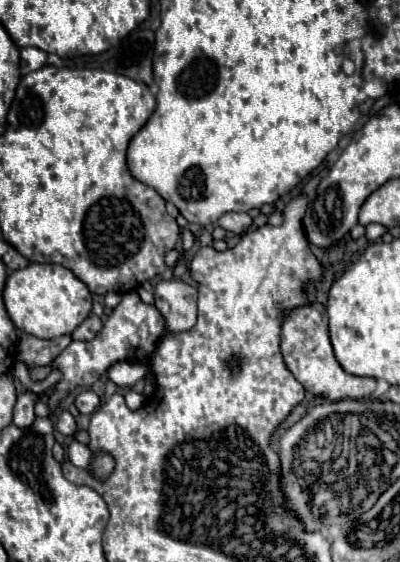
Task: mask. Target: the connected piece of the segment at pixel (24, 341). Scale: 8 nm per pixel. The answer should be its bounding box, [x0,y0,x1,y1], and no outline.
[18,334,72,370]

